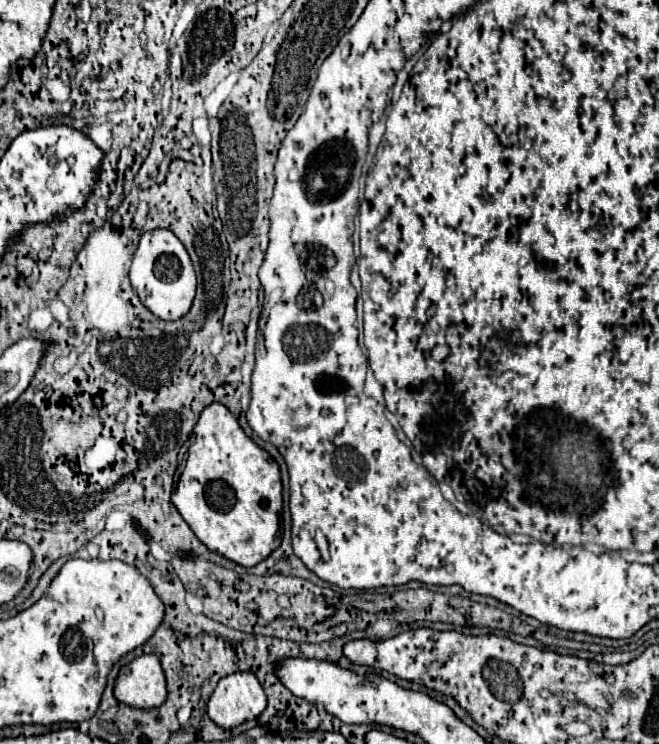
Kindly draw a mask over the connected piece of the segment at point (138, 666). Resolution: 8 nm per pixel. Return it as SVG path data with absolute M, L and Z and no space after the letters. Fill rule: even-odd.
M143 654L121 666L113 694L117 702L133 708L161 706L165 702L167 690L159 658L155 654Z

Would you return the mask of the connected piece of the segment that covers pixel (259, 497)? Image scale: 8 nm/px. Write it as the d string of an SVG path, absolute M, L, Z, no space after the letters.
M219 402L209 404L181 448L181 474L171 502L211 550L245 568L265 560L281 544L279 466L239 426Z

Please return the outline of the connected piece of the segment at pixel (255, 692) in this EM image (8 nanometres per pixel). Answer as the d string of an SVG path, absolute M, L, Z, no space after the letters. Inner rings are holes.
M253 672L229 674L221 678L215 688L213 722L221 728L233 728L245 720L257 718L265 706L267 696Z

